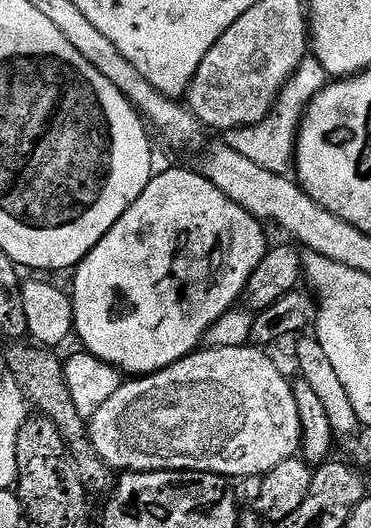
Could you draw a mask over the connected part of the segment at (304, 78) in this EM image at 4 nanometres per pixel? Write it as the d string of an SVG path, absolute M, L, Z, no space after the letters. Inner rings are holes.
M307 55L299 63L297 70L289 76L284 87L281 88L281 94L277 96L277 102L273 104L273 109L269 114L257 125L224 130L224 144L239 151L239 155L243 155L244 158L259 163L259 167L267 167L267 171L285 173L288 170L288 165L290 168L295 161L297 131L301 127L301 118L305 115L305 109L319 90L325 88L326 84L325 68L319 63L317 57Z

